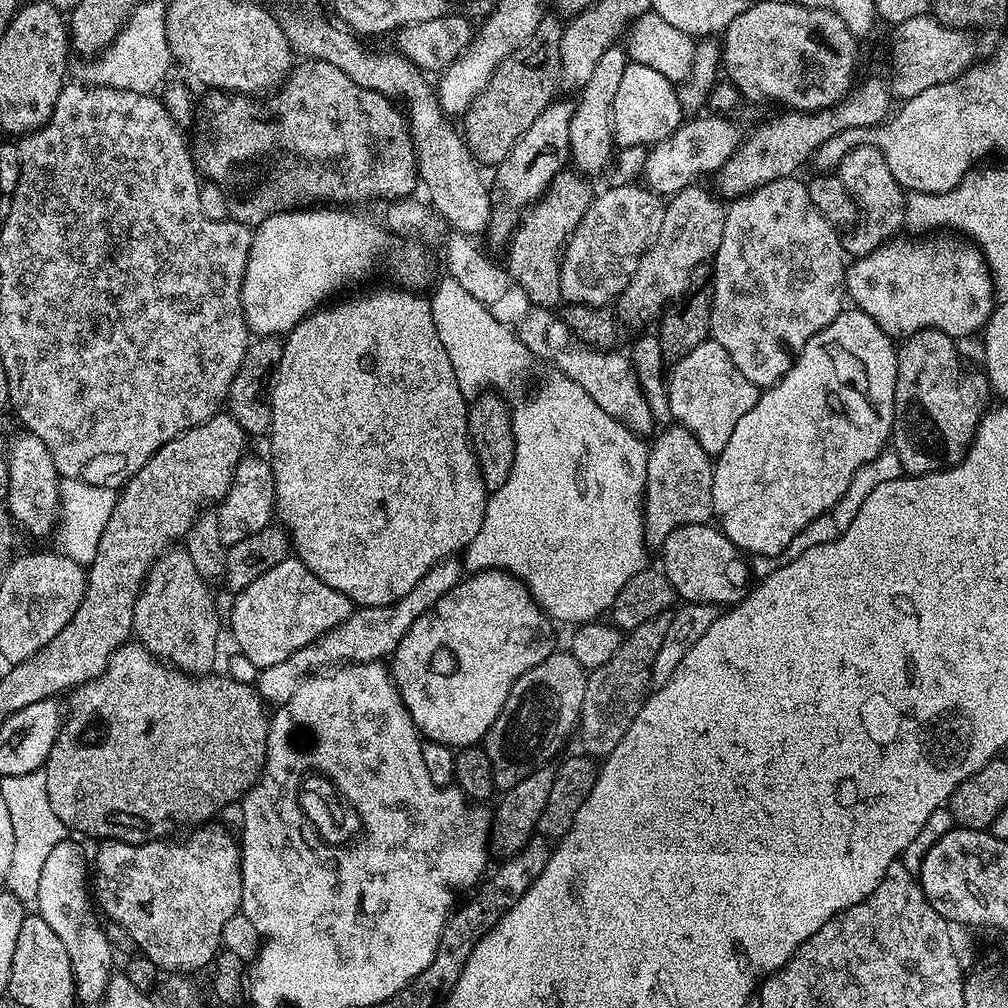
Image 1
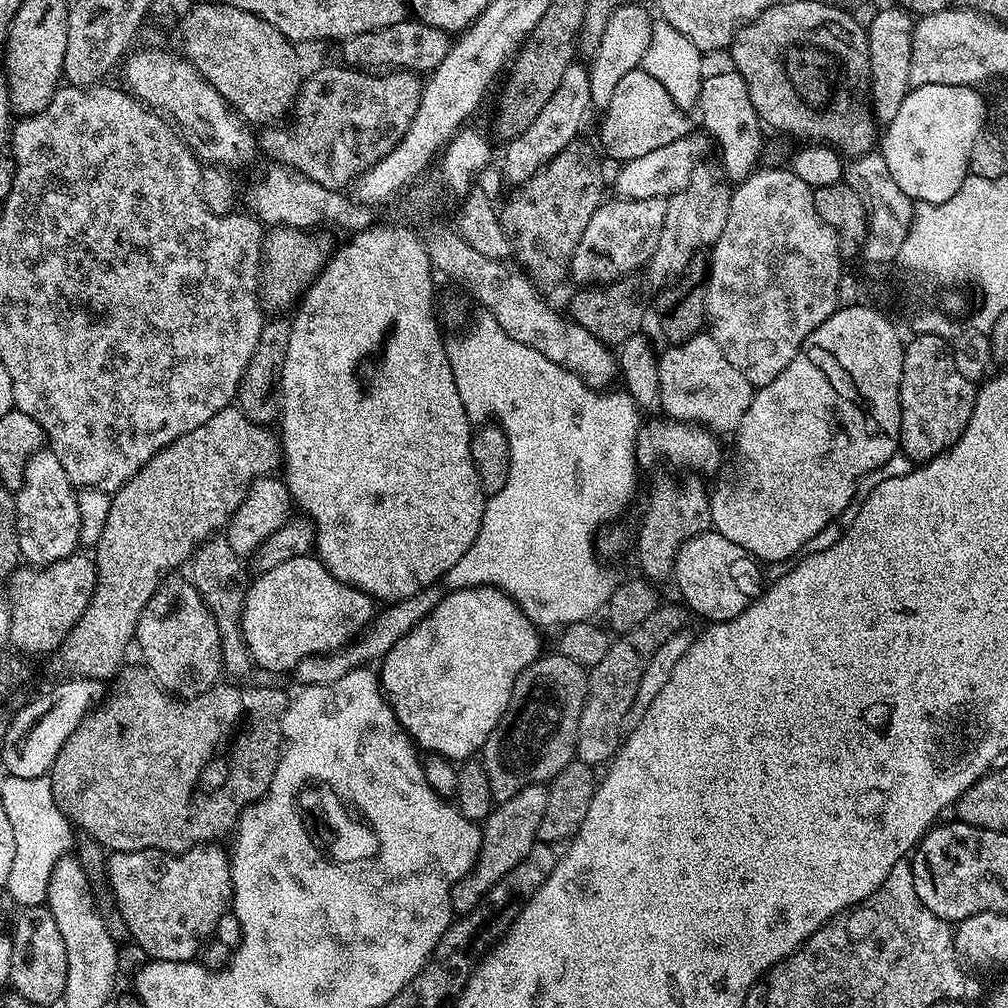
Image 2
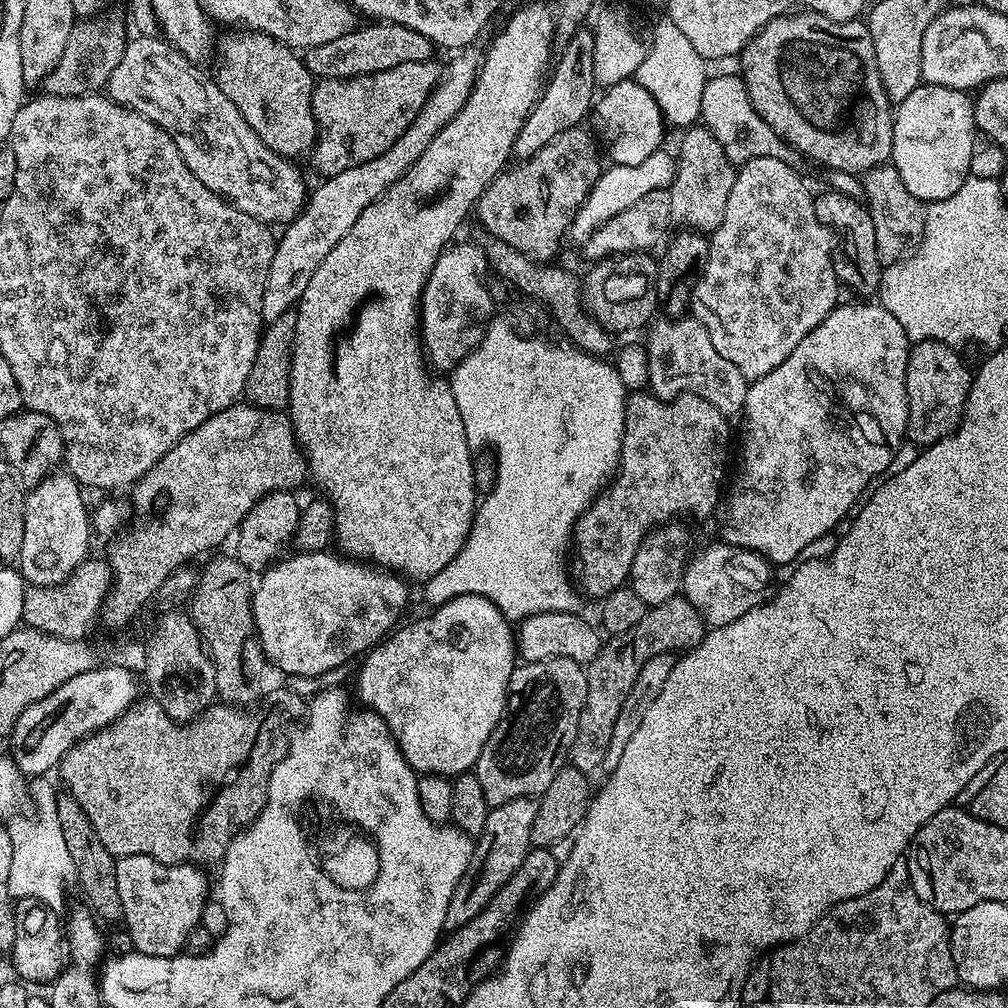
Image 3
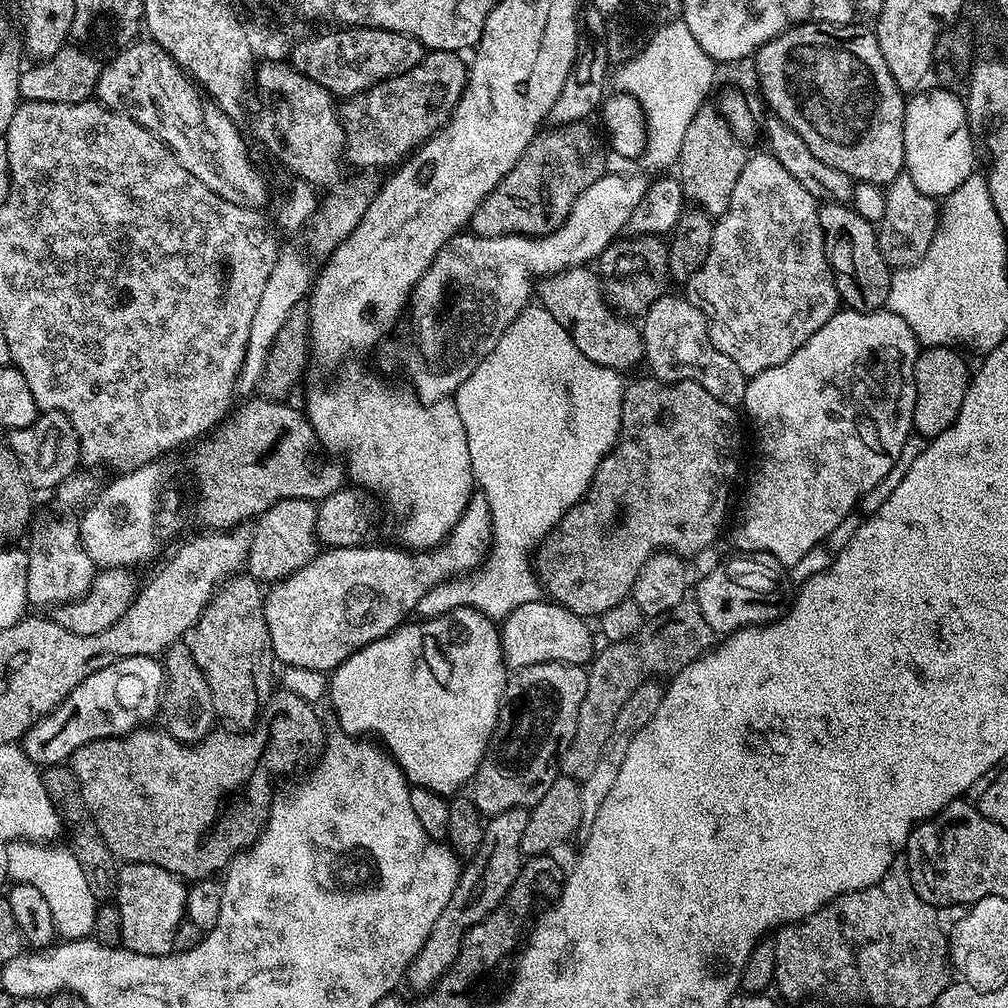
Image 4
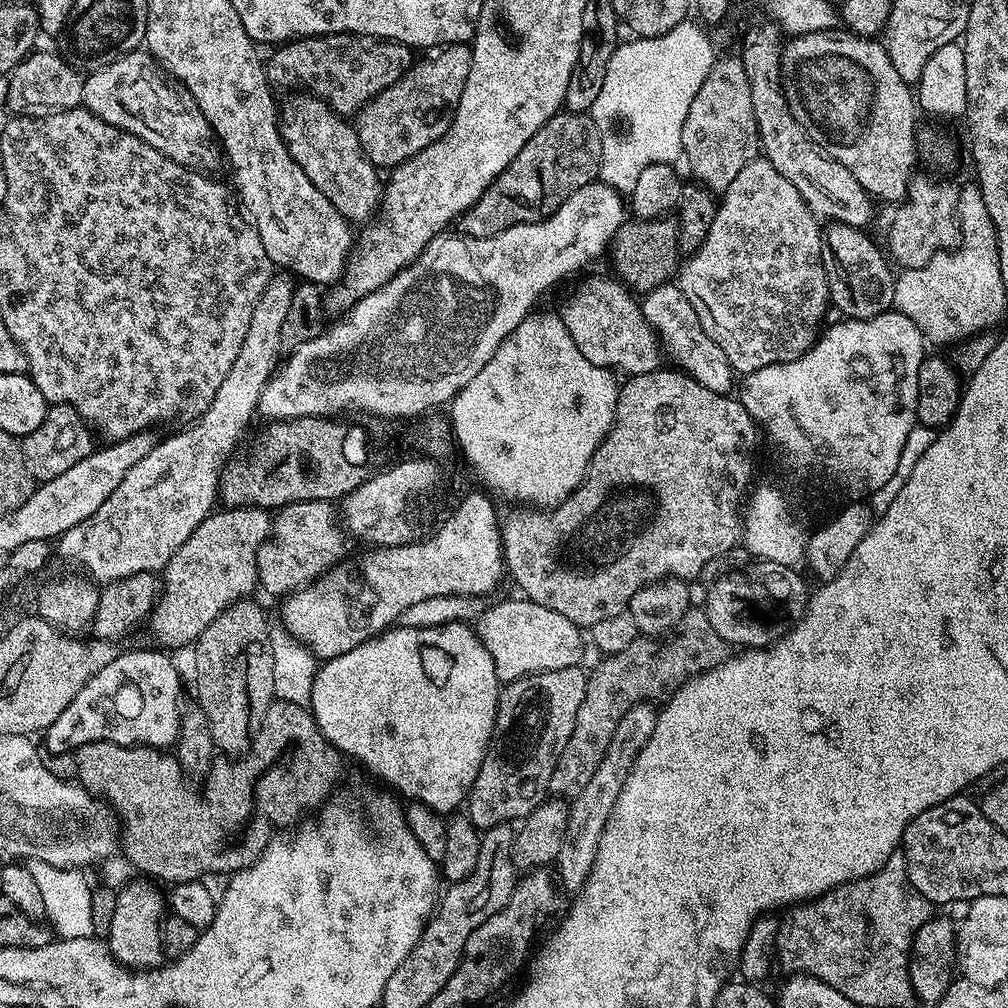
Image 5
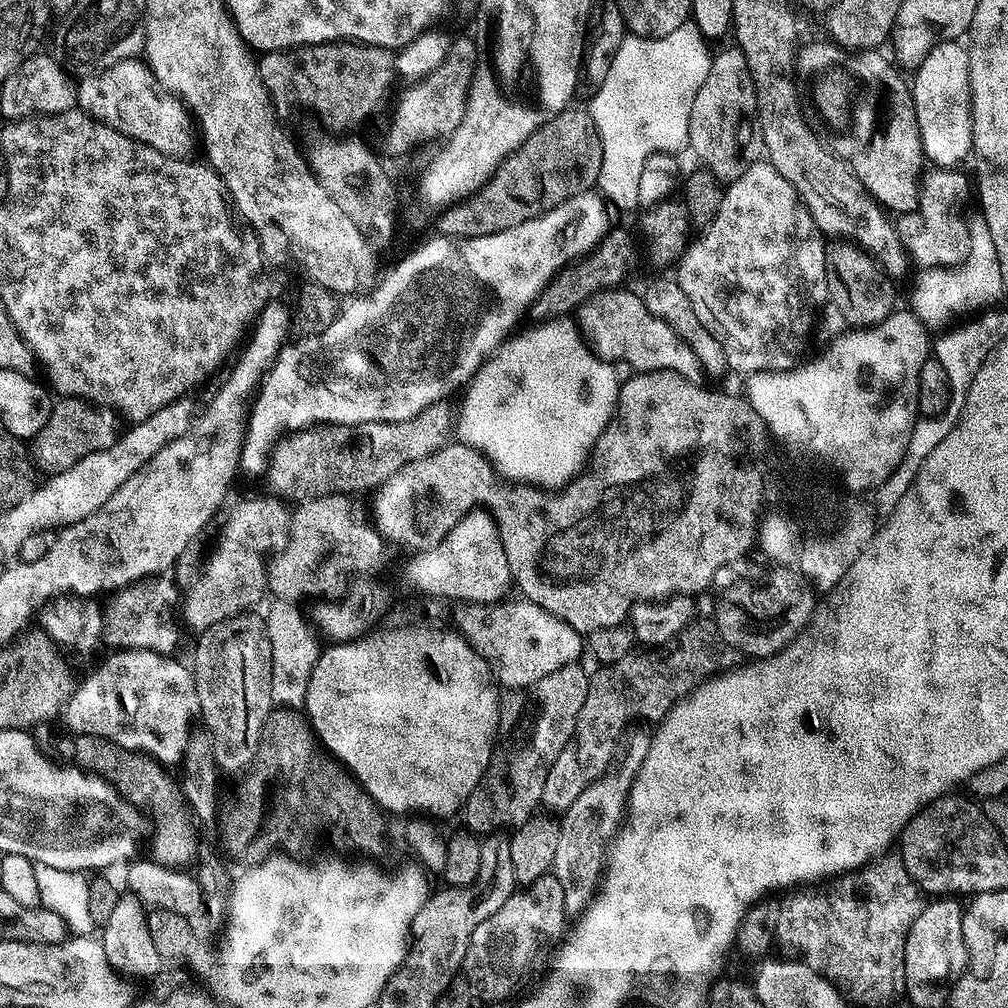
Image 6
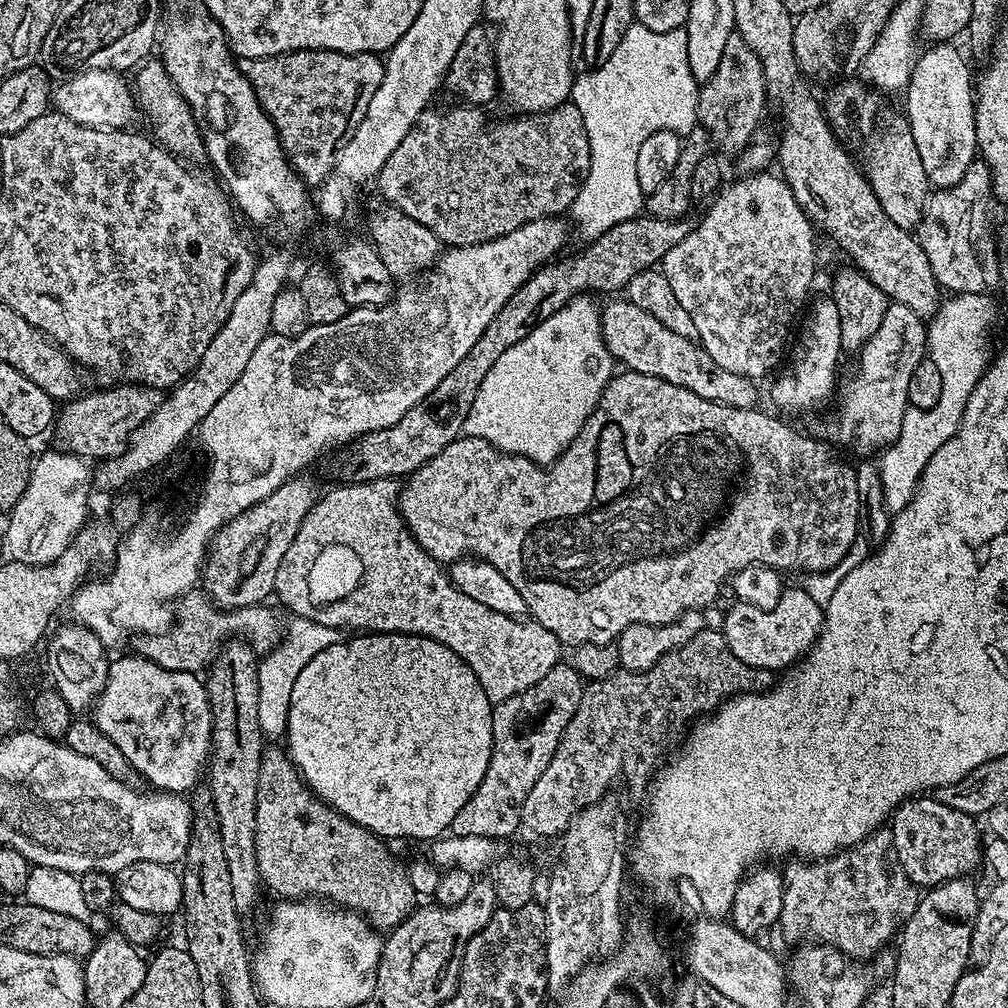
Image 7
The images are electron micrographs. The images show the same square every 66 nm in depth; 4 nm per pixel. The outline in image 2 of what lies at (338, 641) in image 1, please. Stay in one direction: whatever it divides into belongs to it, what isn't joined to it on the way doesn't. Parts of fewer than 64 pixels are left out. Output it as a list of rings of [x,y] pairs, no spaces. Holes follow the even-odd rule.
[[[433,586],[424,588],[420,592],[416,592],[410,598],[405,600],[397,600],[389,603],[384,613],[377,615],[373,619],[370,627],[361,632],[351,644],[347,645],[343,650],[325,654],[323,656],[311,656],[310,658],[302,658],[300,665],[295,668],[294,676],[300,679],[301,685],[305,684],[333,684],[338,682],[338,678],[342,678],[342,674],[351,672],[353,668],[371,665],[373,662],[379,662],[384,659],[385,654],[392,649],[394,642],[398,642],[404,637],[408,631],[414,626],[418,626],[418,622],[422,622],[422,618],[426,618],[434,610],[434,606],[438,606],[442,595],[441,589]]]

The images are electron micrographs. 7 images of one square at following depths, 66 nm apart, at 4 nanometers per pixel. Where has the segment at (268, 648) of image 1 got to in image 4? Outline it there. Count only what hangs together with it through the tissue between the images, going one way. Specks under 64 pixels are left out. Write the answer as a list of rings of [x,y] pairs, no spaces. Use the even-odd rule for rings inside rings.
[[[482,494],[467,497],[462,518],[448,530],[448,537],[431,550],[405,550],[400,548],[329,548],[317,551],[306,566],[294,570],[285,580],[277,580],[267,589],[264,598],[266,626],[272,643],[272,654],[281,665],[305,668],[315,672],[331,673],[350,654],[370,642],[390,634],[416,612],[418,602],[435,584],[459,578],[479,569],[492,542],[490,506]]]

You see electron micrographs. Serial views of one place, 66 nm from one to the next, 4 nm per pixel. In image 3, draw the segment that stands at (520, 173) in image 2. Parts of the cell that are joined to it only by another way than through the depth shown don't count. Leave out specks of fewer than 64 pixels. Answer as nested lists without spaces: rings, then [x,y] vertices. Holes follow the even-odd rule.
[[[581,26],[573,36],[567,37],[564,53],[555,61],[556,73],[547,77],[542,93],[520,126],[516,141],[512,143],[512,156],[517,161],[528,160],[554,138],[571,128],[579,128],[589,119],[598,100],[598,85],[594,76],[595,34],[588,26]]]

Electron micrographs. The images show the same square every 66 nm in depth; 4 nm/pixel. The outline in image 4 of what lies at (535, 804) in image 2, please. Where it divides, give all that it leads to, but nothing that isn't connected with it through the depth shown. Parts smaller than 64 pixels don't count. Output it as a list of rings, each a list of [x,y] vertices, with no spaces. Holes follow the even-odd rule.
[[[511,808],[485,823],[482,846],[478,846],[475,854],[463,865],[460,881],[458,886],[454,886],[454,894],[450,894],[450,902],[446,902],[446,910],[438,914],[430,938],[426,938],[422,950],[418,950],[416,957],[408,963],[406,984],[413,988],[413,993],[423,994],[443,978],[448,967],[458,958],[468,931],[487,918],[504,901],[510,886],[514,886],[520,873],[520,843],[528,816],[529,809]]]

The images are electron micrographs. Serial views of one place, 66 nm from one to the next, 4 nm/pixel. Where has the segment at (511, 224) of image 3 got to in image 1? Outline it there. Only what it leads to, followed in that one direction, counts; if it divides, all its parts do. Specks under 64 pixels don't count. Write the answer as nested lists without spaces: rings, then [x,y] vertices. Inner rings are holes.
[[[576,170],[558,173],[543,196],[524,213],[516,233],[506,245],[509,277],[519,284],[526,298],[530,298],[530,302],[538,308],[556,310],[561,307],[560,259],[564,256],[567,242],[574,234],[578,222],[582,222],[586,210],[592,205],[594,195],[594,189],[586,181]]]

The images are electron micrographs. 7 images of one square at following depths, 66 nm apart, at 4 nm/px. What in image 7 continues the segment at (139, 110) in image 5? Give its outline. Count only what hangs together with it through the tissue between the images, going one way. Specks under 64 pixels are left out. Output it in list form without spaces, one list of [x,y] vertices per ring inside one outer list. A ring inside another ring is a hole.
[[[83,70],[67,77],[66,82],[53,89],[51,103],[61,116],[88,125],[91,128],[109,128],[112,131],[124,130],[131,127],[138,109],[135,93],[126,82],[127,77],[114,71]]]

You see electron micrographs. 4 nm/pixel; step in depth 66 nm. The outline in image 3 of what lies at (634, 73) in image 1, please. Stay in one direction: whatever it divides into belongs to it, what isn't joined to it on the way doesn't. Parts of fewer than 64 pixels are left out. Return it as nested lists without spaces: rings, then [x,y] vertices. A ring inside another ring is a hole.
[[[634,78],[618,82],[603,91],[592,112],[593,122],[597,141],[612,164],[638,166],[663,147],[664,114],[657,100]]]

